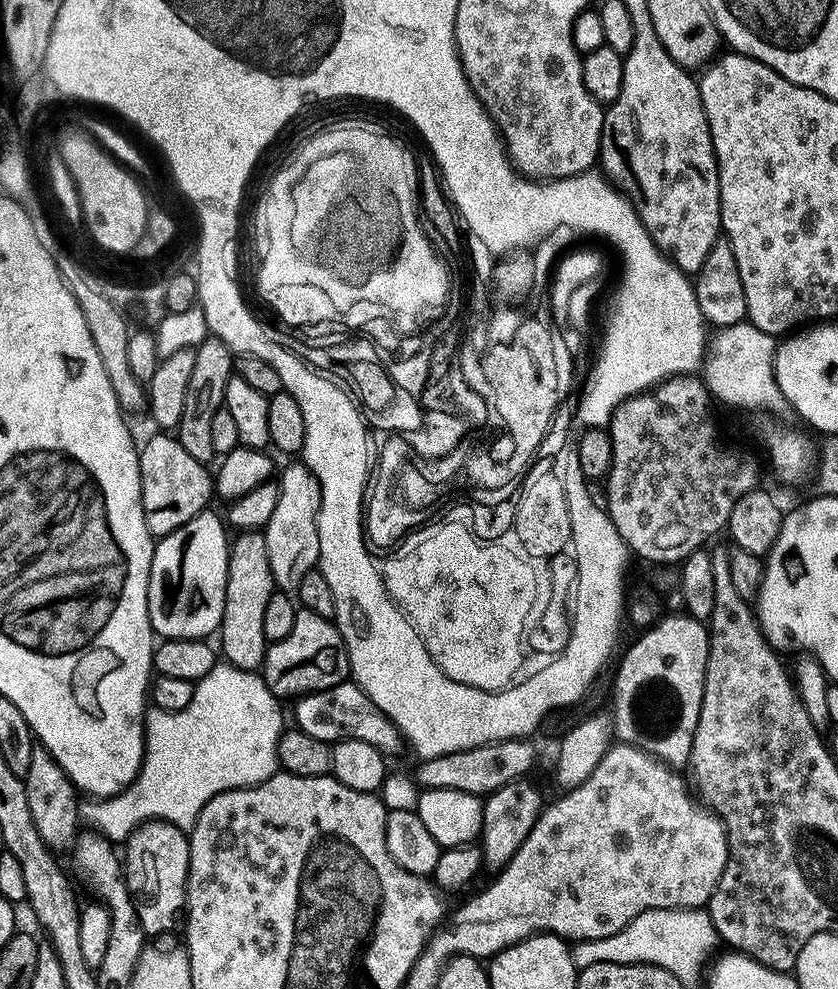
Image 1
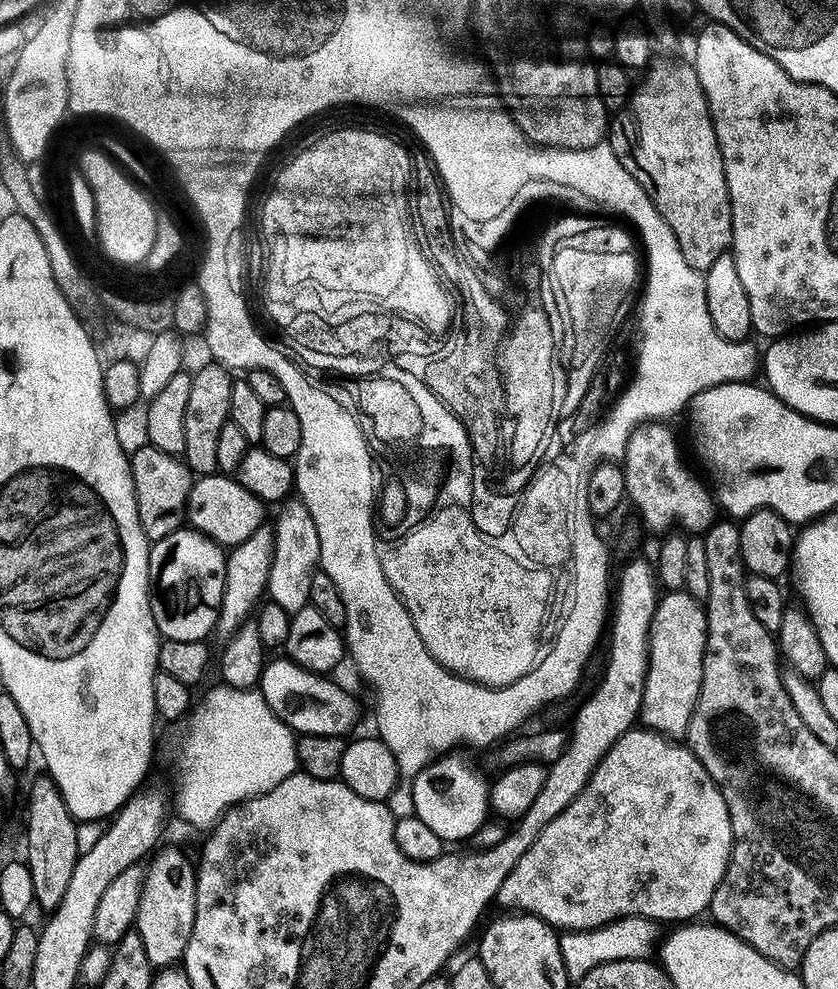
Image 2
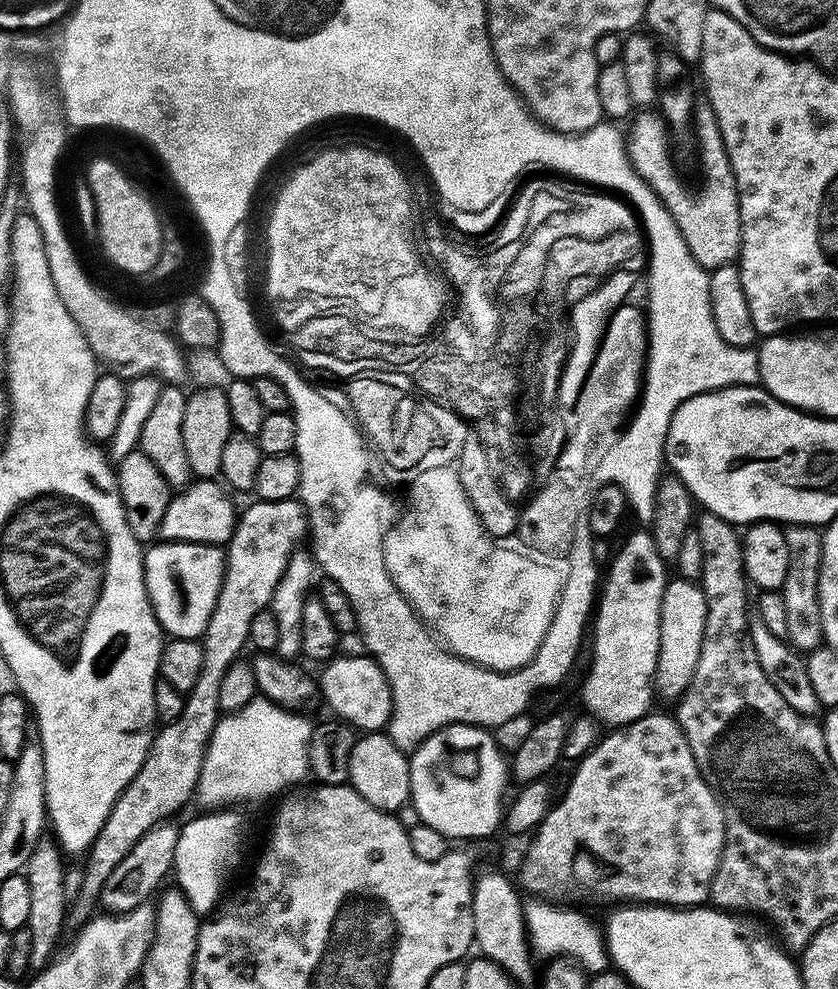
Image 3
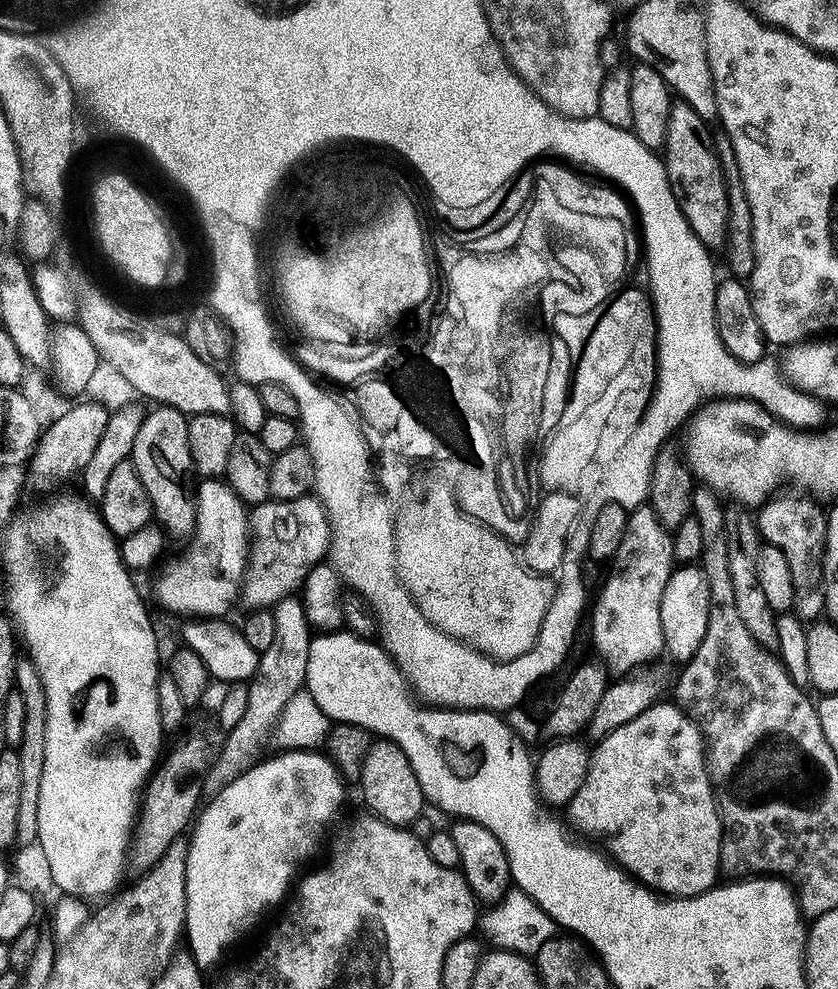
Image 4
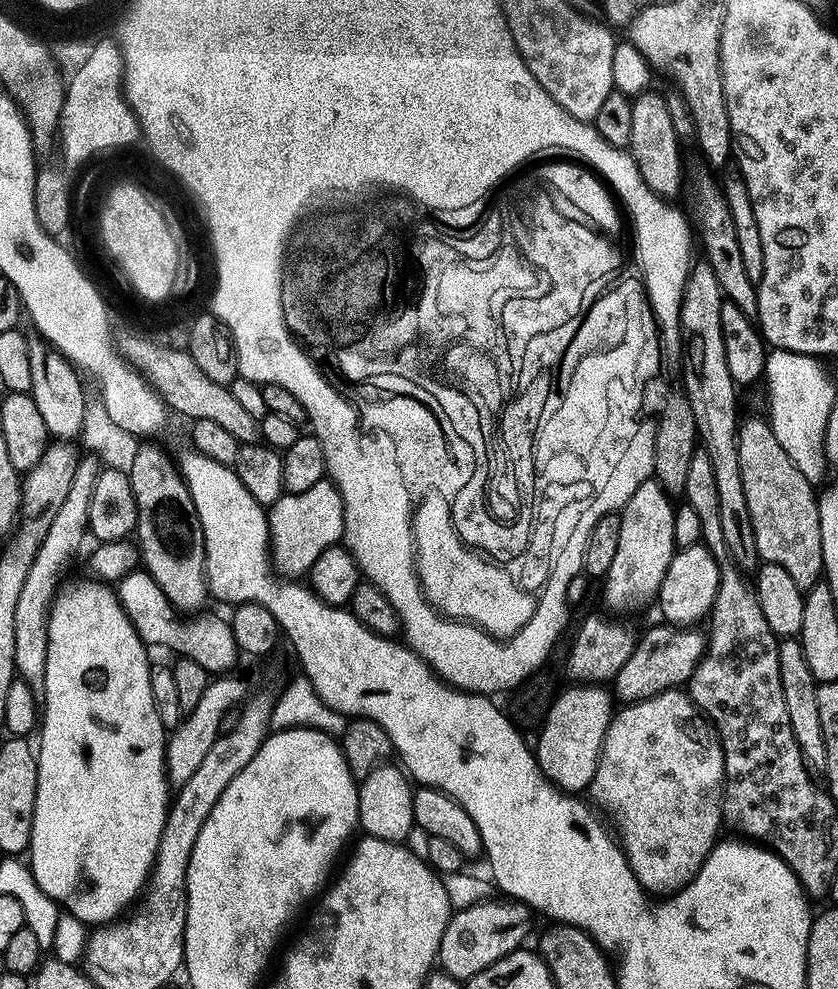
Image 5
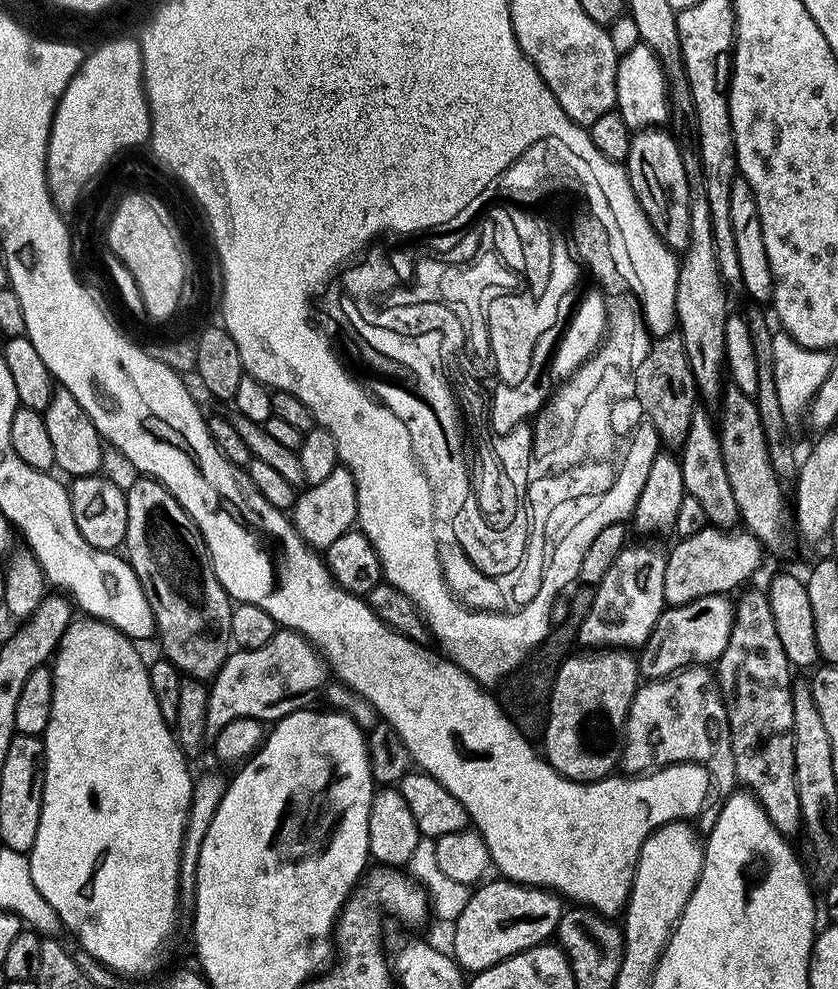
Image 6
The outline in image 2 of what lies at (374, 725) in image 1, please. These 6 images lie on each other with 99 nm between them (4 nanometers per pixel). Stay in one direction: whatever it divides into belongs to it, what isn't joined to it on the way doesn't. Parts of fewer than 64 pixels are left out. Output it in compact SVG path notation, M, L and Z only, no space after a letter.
M269 659L261 672L258 690L264 695L270 710L274 710L276 717L293 733L347 737L348 731L360 720L360 704L346 689L328 679L332 678L306 670L290 659Z

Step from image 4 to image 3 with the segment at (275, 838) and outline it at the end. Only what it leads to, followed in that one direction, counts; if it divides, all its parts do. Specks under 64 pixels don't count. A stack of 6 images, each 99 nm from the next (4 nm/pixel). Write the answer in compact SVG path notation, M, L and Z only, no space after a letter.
M208 810L203 814L205 816L196 816L182 824L172 863L175 887L184 893L192 909L200 916L217 907L224 879L231 868L239 866L240 847L244 844L244 816L240 810Z

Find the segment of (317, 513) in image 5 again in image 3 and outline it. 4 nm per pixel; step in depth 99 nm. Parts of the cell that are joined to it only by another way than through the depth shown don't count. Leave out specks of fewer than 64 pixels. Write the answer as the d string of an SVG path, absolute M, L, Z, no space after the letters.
M257 499L255 503L239 513L232 539L226 544L222 590L218 602L214 602L214 614L210 614L210 622L202 637L202 674L194 690L185 695L182 714L157 731L138 774L134 774L126 790L122 790L102 830L98 830L86 854L88 865L84 864L82 868L84 881L79 899L70 912L73 921L89 919L93 909L88 899L91 896L93 899L102 886L106 886L106 878L110 878L114 866L134 850L138 838L142 838L142 834L155 824L165 823L188 799L193 799L212 731L222 715L218 702L222 678L226 676L227 668L241 659L240 651L248 644L250 625L256 615L271 605L274 590L290 558L298 551L299 544L296 543L309 535L310 516L299 499L278 502Z

